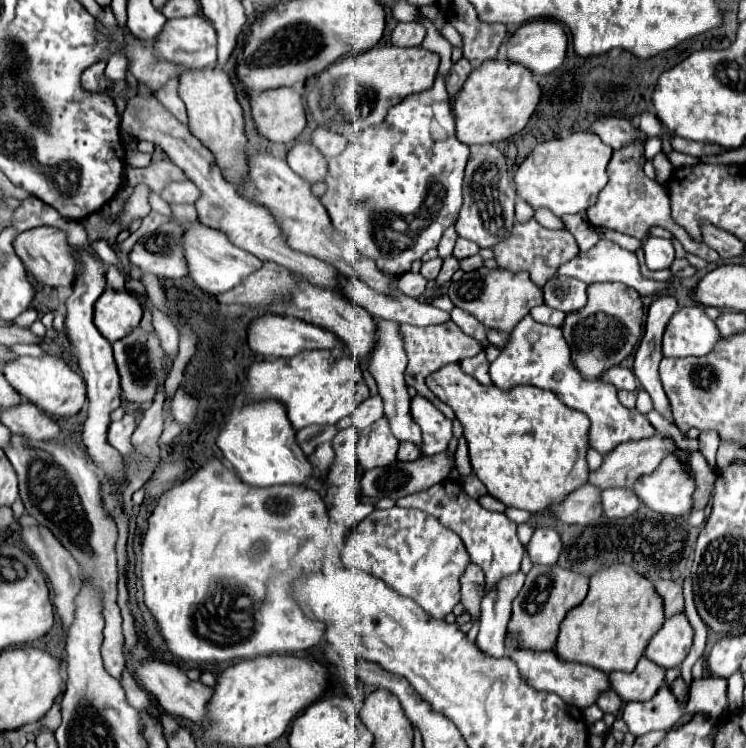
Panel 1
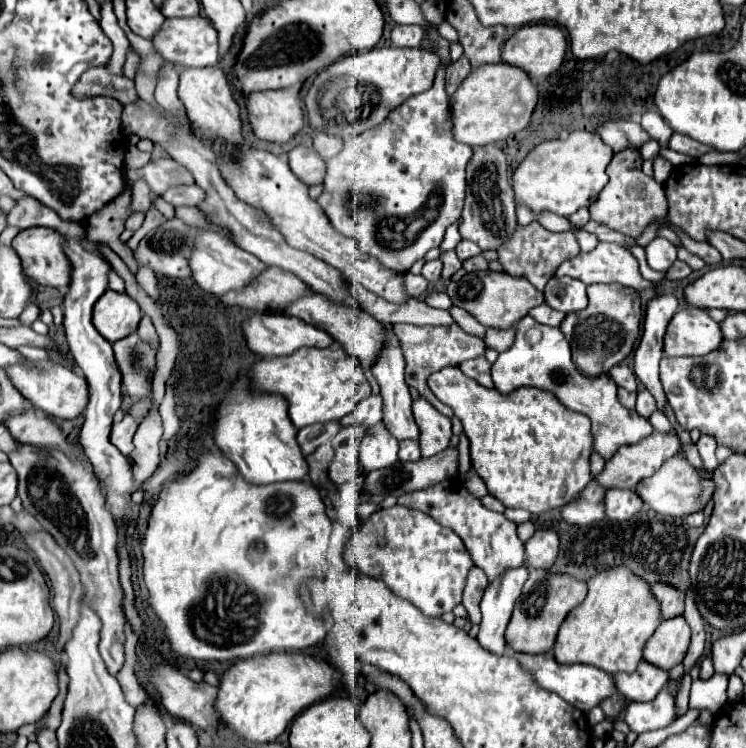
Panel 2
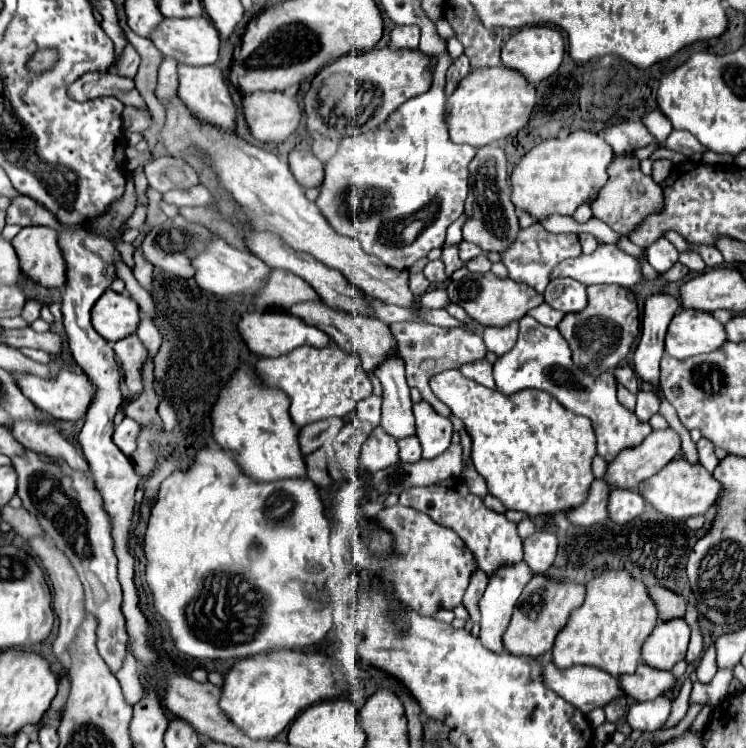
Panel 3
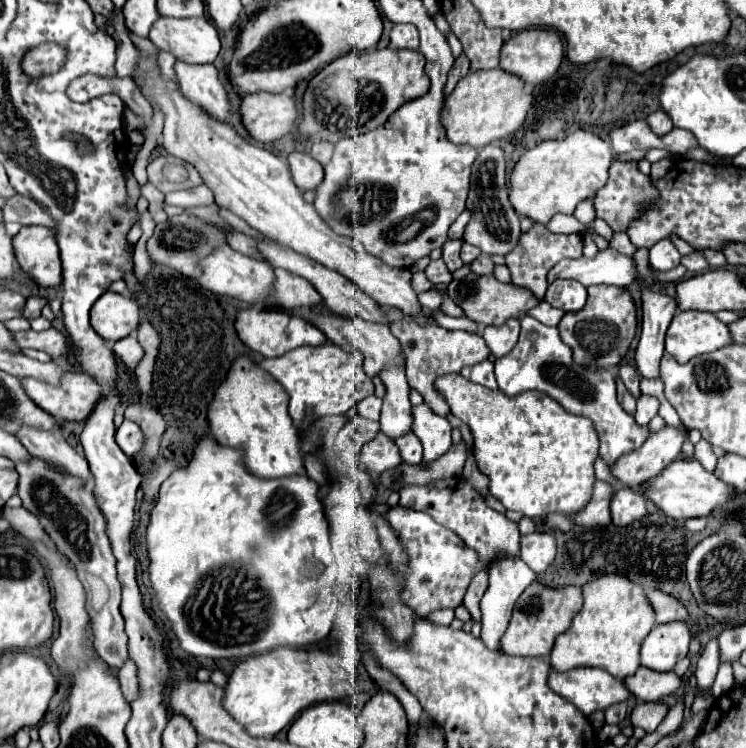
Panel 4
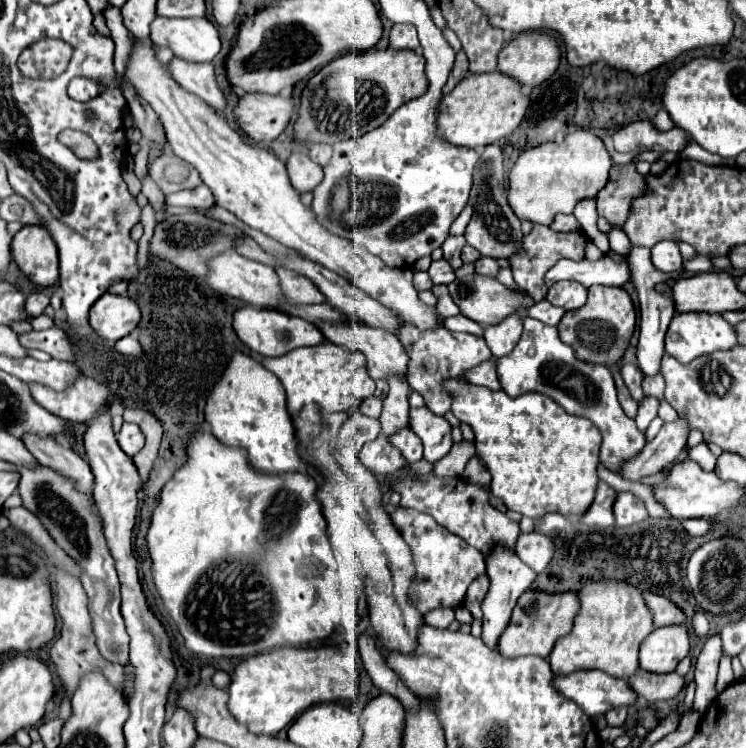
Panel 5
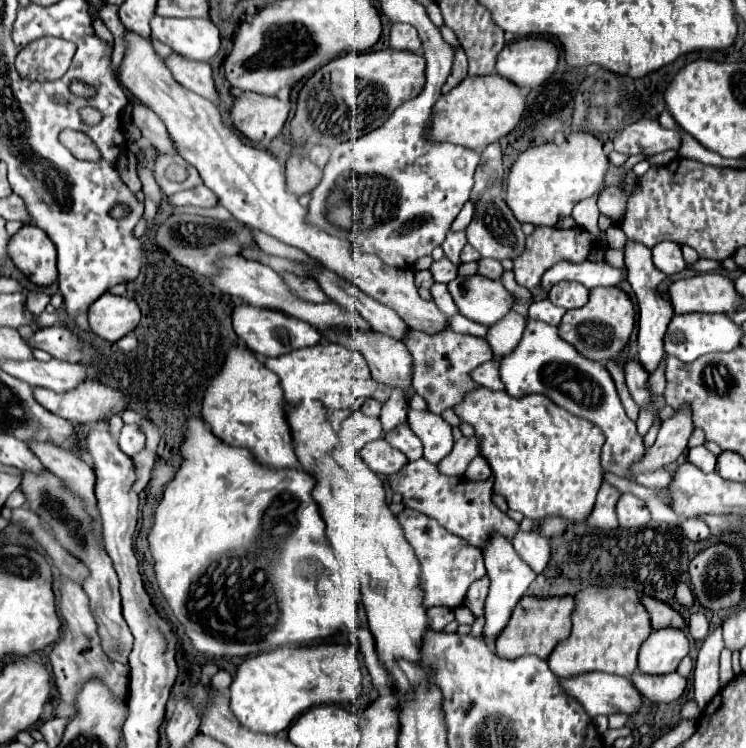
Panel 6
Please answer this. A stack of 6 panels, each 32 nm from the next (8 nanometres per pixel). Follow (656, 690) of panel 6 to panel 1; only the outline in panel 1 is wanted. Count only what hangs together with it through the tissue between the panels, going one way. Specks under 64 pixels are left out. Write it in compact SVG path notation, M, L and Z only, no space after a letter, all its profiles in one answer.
M642 656L632 672L608 674L608 680L624 704L632 700L648 700L664 684L664 668Z

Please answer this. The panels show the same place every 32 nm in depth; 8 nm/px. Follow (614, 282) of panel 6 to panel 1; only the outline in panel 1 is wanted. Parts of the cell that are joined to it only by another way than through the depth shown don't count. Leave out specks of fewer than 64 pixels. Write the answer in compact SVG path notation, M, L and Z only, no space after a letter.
M600 240L596 246L592 246L588 252L580 252L576 258L572 258L570 262L562 264L558 268L558 274L564 276L572 276L576 280L582 280L586 284L594 284L594 282L622 282L634 290L638 290L640 296L656 296L662 292L668 292L672 288L672 280L668 282L656 282L652 278L642 276L640 272L640 262L636 258L634 252L628 252L624 248L620 248L616 242L612 240Z

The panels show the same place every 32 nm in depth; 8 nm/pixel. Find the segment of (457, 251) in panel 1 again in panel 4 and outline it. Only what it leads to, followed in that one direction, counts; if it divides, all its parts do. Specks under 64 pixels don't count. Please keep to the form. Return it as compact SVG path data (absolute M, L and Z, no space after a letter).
M464 242L462 244L462 250L460 250L460 258L462 258L462 262L464 264L470 264L474 258L478 258L480 256L480 250L476 248L476 246L472 246L472 244L468 244L468 242Z

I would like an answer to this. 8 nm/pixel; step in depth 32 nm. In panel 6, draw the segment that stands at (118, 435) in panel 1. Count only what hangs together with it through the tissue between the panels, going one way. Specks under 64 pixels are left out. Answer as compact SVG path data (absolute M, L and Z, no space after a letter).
M124 424L122 432L120 432L120 438L118 438L118 446L120 446L120 450L122 450L124 454L128 454L128 456L138 454L138 452L144 448L144 442L146 442L146 438L144 438L144 434L140 432L138 426L134 426L134 424Z

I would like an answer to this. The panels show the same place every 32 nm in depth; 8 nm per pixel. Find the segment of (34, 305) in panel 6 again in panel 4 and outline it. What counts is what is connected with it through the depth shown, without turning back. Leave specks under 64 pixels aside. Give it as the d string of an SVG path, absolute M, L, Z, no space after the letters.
M28 298L26 306L24 306L24 318L26 320L34 320L40 316L40 310L46 306L44 298Z

